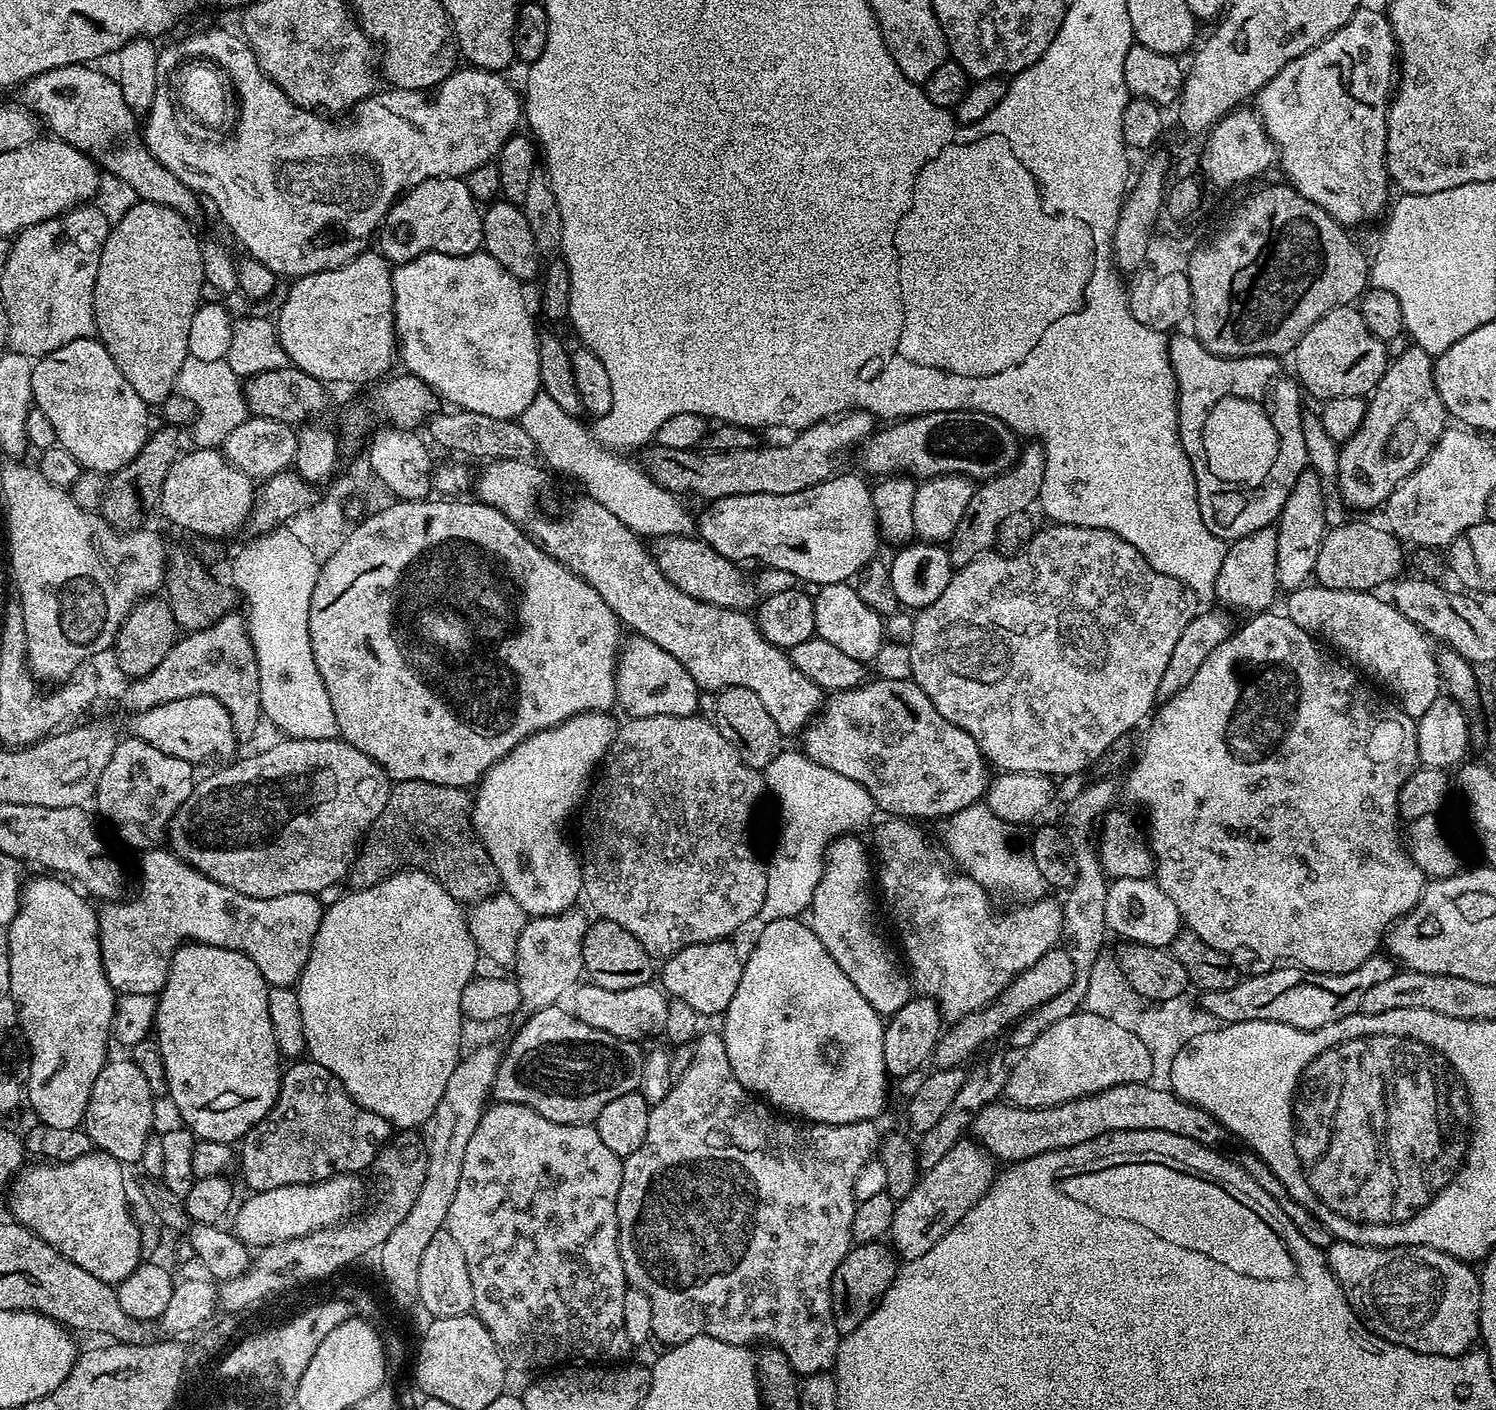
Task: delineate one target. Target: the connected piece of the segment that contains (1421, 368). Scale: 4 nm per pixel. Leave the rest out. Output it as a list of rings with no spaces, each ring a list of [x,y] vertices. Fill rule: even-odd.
[[[1410,346],[1406,354],[1398,354],[1398,358],[1390,361],[1382,378],[1367,397],[1362,426],[1358,426],[1350,439],[1339,445],[1334,480],[1335,483],[1340,483],[1340,496],[1346,503],[1383,505],[1400,482],[1414,470],[1418,470],[1418,466],[1427,458],[1443,434],[1450,417],[1436,389],[1432,373],[1433,363],[1434,357],[1426,354],[1426,350]]]

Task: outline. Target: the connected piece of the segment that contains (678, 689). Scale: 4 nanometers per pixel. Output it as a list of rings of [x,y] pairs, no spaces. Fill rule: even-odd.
[[[629,635],[623,641],[616,657],[616,704],[628,711],[629,717],[657,716],[694,716],[700,708],[701,689],[697,688],[694,678],[686,674],[686,666],[666,654],[662,646],[654,646],[650,638]]]

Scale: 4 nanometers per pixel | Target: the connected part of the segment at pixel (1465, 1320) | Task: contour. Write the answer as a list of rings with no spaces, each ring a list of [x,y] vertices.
[[[1336,1240],[1326,1249],[1328,1268],[1340,1283],[1340,1291],[1373,1336],[1406,1346],[1422,1354],[1460,1356],[1477,1343],[1480,1335],[1480,1277],[1471,1263],[1430,1246],[1371,1248]]]

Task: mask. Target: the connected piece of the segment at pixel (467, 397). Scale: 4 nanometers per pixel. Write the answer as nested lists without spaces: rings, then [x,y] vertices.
[[[483,250],[479,252],[472,252],[469,256],[451,256],[450,254],[442,254],[441,252],[427,252],[422,254],[418,258],[408,260],[405,264],[397,264],[392,269],[392,289],[394,290],[394,318],[396,319],[396,339],[398,341],[398,356],[406,367],[407,375],[417,376],[422,382],[426,382],[429,386],[436,391],[437,397],[441,401],[449,400],[449,405],[455,406],[457,409],[465,408],[470,410],[474,414],[486,414],[489,418],[502,418],[503,420],[516,420],[519,418],[528,406],[530,402],[534,401],[537,392],[541,391],[541,384],[539,378],[539,356],[538,356],[538,327],[532,321],[532,316],[528,313],[528,304],[524,301],[524,292],[522,289],[521,281],[514,278],[514,274],[510,274],[510,270],[506,270],[506,266],[502,266],[502,262],[498,262],[493,258],[490,253]]]

